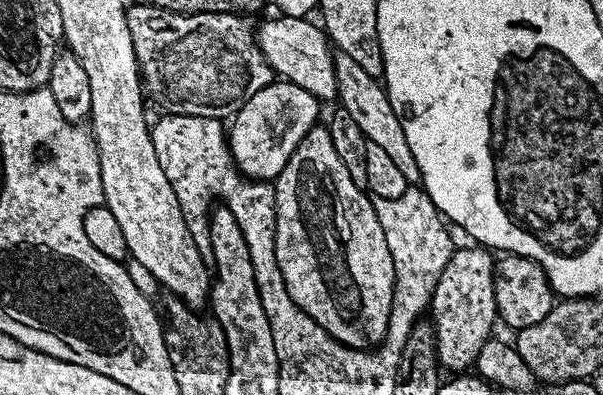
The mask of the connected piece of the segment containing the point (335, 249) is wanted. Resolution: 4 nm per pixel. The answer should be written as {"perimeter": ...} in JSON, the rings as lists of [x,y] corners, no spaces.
{"perimeter":[[[314,124],[304,139],[300,139],[273,186],[276,263],[290,298],[342,345],[365,350],[381,345],[393,307],[393,254],[388,249],[373,200],[367,190],[348,175],[348,167],[344,167],[340,155],[336,155],[332,135],[325,124]]]}

